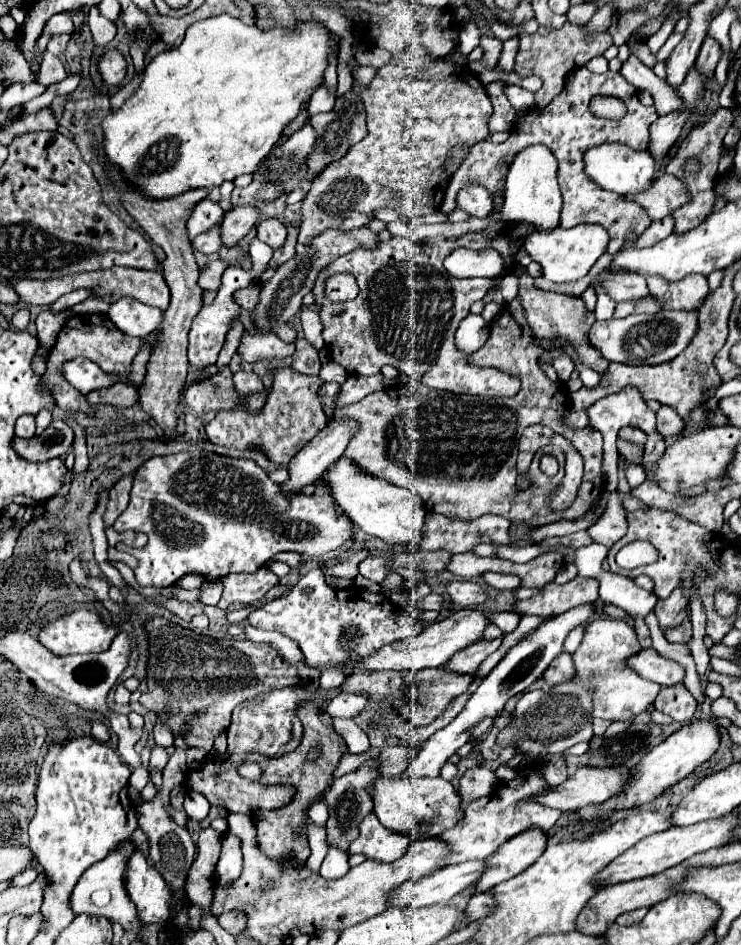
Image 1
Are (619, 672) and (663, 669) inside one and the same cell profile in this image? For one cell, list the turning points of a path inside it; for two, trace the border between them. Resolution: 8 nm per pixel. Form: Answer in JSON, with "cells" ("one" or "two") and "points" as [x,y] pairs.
{"cells":"two","points":[[643,649],[636,655],[630,656],[625,663],[642,678],[651,680],[661,687]]}

